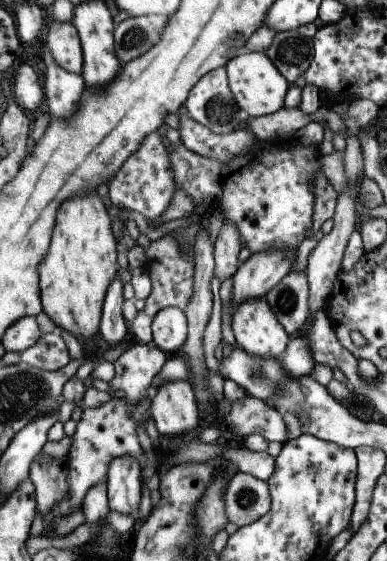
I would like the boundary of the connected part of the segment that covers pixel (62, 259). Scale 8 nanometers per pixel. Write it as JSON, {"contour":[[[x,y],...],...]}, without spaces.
{"contour":[[[94,194],[76,196],[58,208],[48,254],[38,264],[41,311],[50,318],[57,330],[68,335],[94,336],[99,332],[101,306],[115,273],[118,244],[112,237],[106,208]]]}

